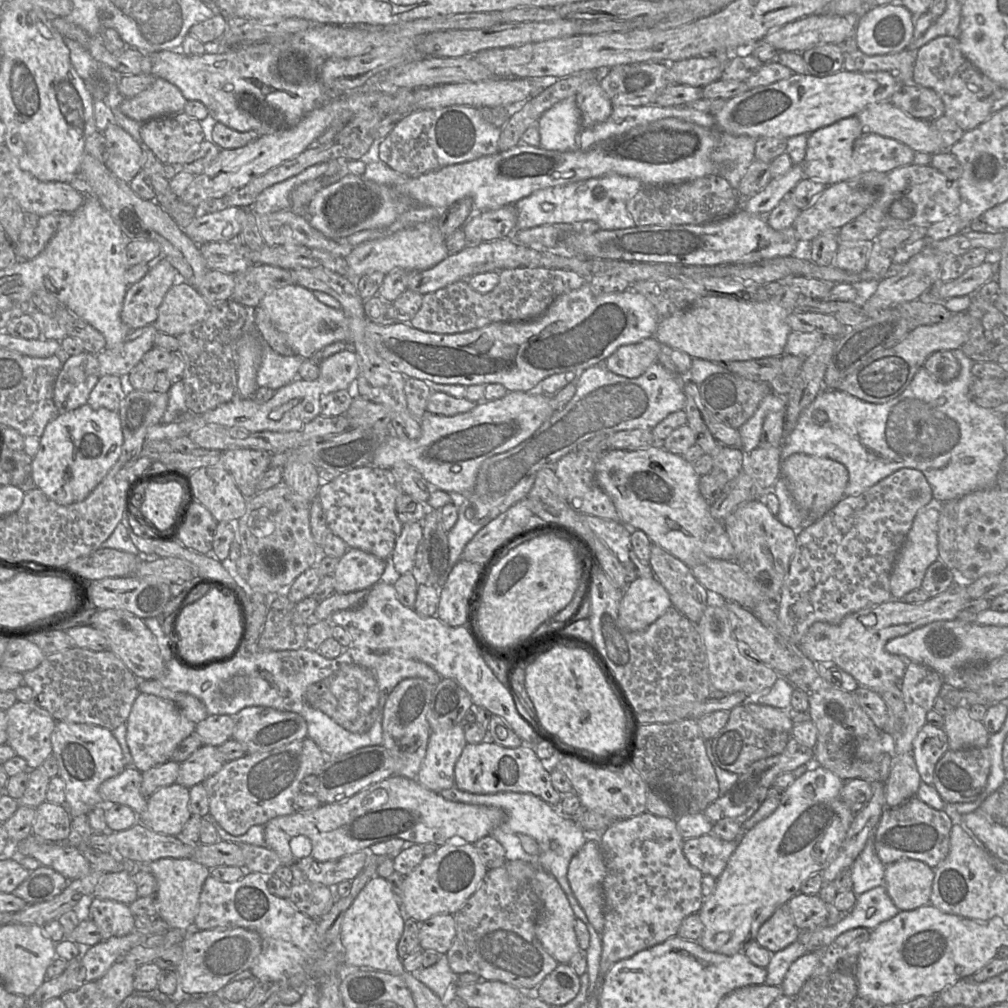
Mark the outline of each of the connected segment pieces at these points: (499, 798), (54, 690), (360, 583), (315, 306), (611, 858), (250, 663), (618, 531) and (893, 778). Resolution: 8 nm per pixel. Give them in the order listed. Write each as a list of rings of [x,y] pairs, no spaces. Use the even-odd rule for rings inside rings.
[[[454,786],[449,789],[442,790],[438,794],[440,794],[444,799],[452,802],[483,805],[487,807],[496,807],[502,809],[506,814],[506,818],[500,825],[498,825],[491,831],[490,836],[496,839],[504,847],[507,862],[517,860],[528,862],[534,866],[544,869],[546,872],[554,876],[554,878],[557,880],[563,891],[565,892],[570,906],[572,906],[571,908],[574,908],[575,912],[581,918],[585,925],[591,924],[585,912],[579,905],[577,899],[575,898],[567,878],[568,866],[572,857],[587,841],[583,829],[576,824],[573,818],[562,815],[557,808],[552,807],[541,798],[530,793],[500,792],[496,794],[487,795],[472,794],[469,792],[462,791]],[[519,834],[528,835],[534,838],[540,845],[540,853],[538,855],[528,854],[521,845]]]
[[[72,647],[46,655],[39,666],[23,673],[23,684],[34,692],[34,702],[47,710],[56,721],[93,724],[110,731],[126,722],[139,695],[139,680],[122,660],[110,650],[91,651]]]
[[[349,548],[340,558],[333,573],[335,592],[348,593],[370,589],[381,580],[387,559],[357,548]]]
[[[293,284],[274,289],[258,305],[267,313],[273,326],[285,337],[295,355],[312,359],[315,354],[334,342],[351,342],[348,318],[343,310],[321,303],[313,292]]]
[[[649,812],[613,821],[600,832],[598,842],[606,864],[603,882],[604,928],[601,933],[602,952],[598,972],[601,985],[616,962],[676,936],[684,918],[698,913],[701,909],[704,901],[702,894],[704,875],[684,856],[684,840],[678,832],[675,818],[659,817]]]
[[[349,646],[344,648],[343,652],[336,658],[328,659],[323,657],[317,650],[308,650],[306,648],[301,648],[298,650],[284,650],[284,651],[260,651],[255,650],[254,652],[242,652],[233,660],[223,663],[215,664],[203,670],[191,670],[186,669],[179,665],[179,663],[173,658],[168,662],[165,662],[166,669],[164,675],[159,679],[149,679],[149,680],[159,680],[160,683],[174,691],[185,692],[197,697],[201,700],[207,708],[209,715],[230,715],[233,716],[237,714],[240,710],[250,707],[250,706],[263,706],[270,707],[280,711],[291,711],[296,712],[304,717],[308,726],[307,738],[312,739],[327,758],[336,758],[348,753],[351,753],[359,748],[367,746],[378,746],[382,744],[382,718],[383,718],[383,708],[385,702],[394,689],[394,687],[405,678],[423,678],[429,683],[437,685],[442,677],[428,664],[410,659],[407,657],[402,657],[401,655],[388,654],[383,652],[372,652],[368,649],[360,649],[358,647]]]
[[[585,515],[590,529],[617,556],[624,566],[634,566],[638,577],[654,577],[649,564],[644,564],[635,554],[631,544],[631,528],[622,522]]]
[[[912,753],[894,756],[885,782],[886,807],[897,807],[916,796],[921,781]]]

